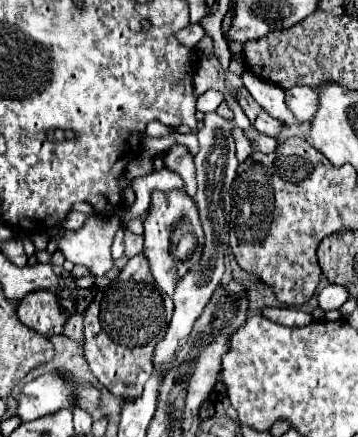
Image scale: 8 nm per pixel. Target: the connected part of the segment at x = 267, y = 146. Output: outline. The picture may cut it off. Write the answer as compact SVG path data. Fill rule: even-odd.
M249 128L245 132L245 136L253 136L253 146L255 150L263 152L263 154L271 154L277 150L277 140L275 138L269 138L269 136L263 136L263 134L257 134L257 130Z

